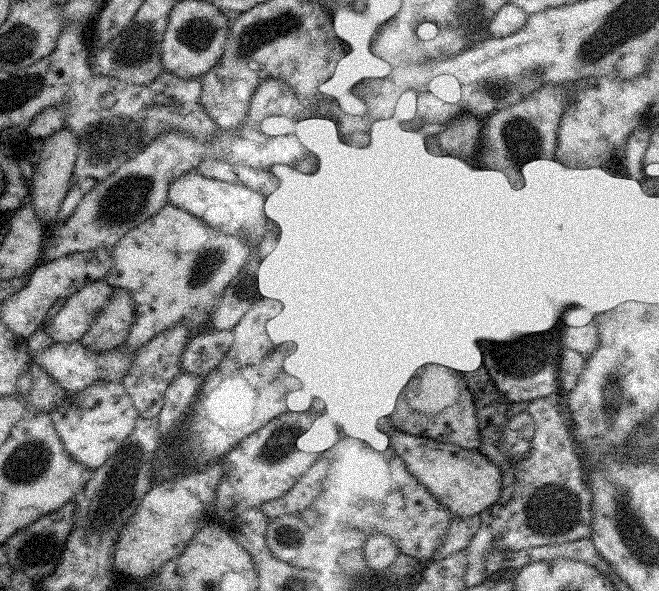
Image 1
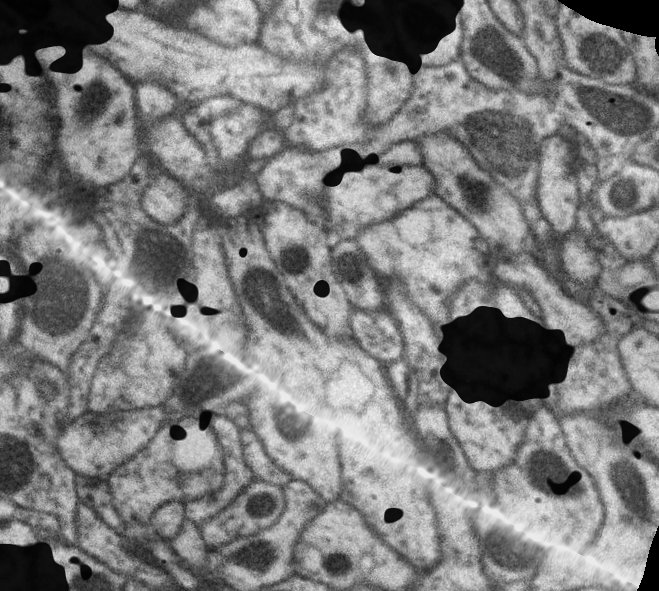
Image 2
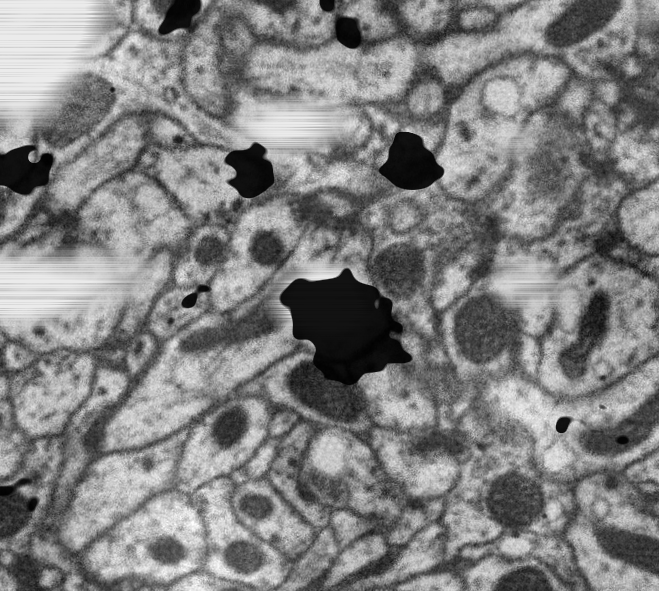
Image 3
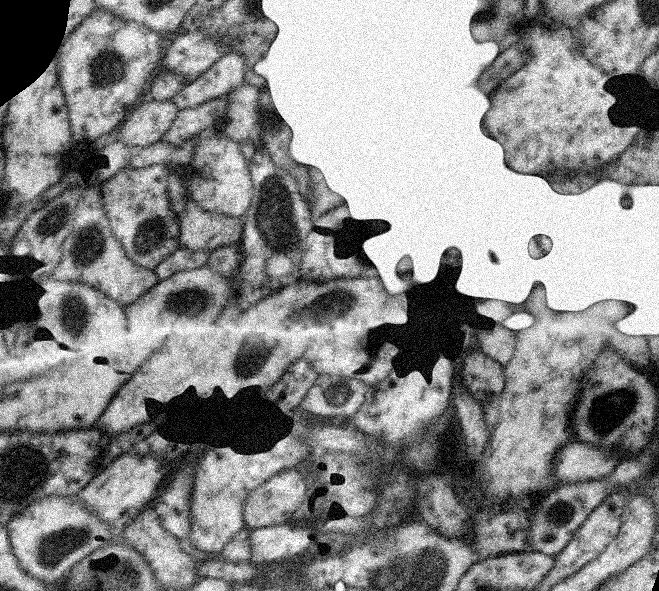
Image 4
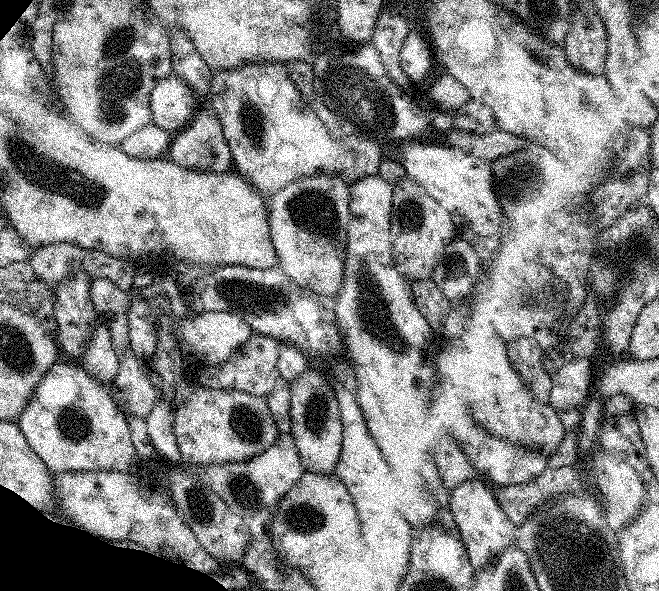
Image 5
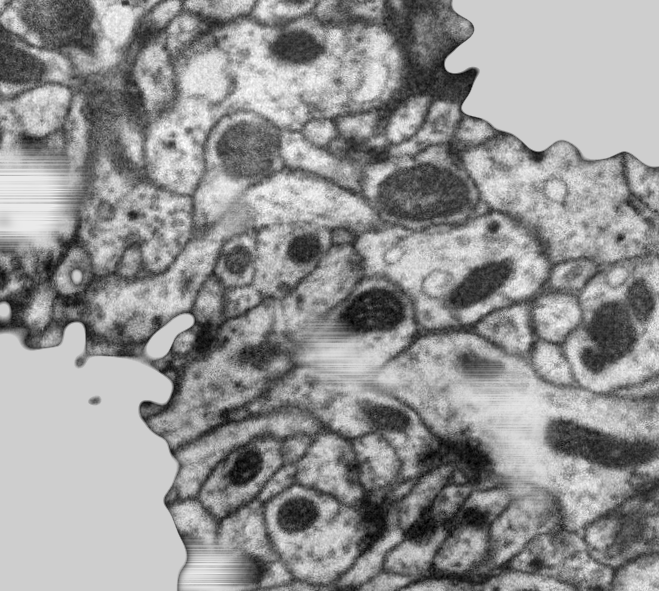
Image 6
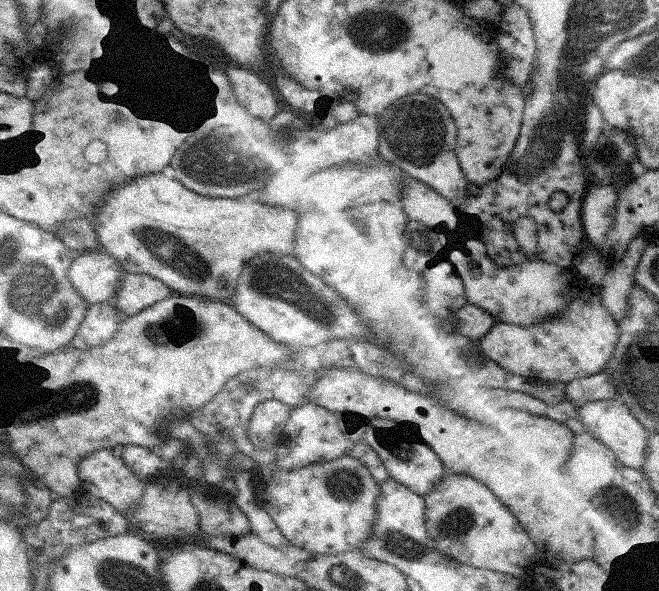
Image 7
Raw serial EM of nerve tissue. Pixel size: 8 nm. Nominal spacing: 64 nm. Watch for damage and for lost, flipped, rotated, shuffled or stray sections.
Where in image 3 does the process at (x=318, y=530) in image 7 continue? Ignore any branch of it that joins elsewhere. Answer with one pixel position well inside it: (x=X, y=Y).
(x=259, y=507)

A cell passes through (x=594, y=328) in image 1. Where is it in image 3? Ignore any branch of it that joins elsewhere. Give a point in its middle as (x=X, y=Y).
(x=537, y=315)

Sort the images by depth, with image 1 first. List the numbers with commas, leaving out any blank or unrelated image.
1, 2, 3, 4, 5, 6, 7

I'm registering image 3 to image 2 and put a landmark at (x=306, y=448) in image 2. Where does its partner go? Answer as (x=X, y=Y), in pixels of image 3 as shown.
(x=218, y=444)

